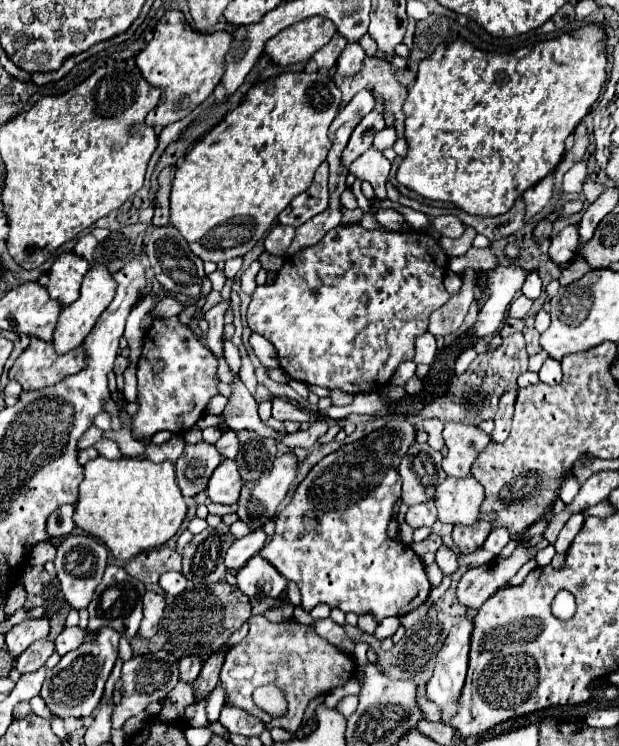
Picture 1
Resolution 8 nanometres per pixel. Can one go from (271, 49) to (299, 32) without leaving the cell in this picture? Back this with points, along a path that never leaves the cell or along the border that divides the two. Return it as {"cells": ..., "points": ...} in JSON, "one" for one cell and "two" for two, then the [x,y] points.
{"cells":"one","points":[[289,43]]}

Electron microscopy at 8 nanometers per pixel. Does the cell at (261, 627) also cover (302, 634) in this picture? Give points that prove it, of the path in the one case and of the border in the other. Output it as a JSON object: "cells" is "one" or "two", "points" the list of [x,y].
{"cells":"one","points":[[282,629]]}

